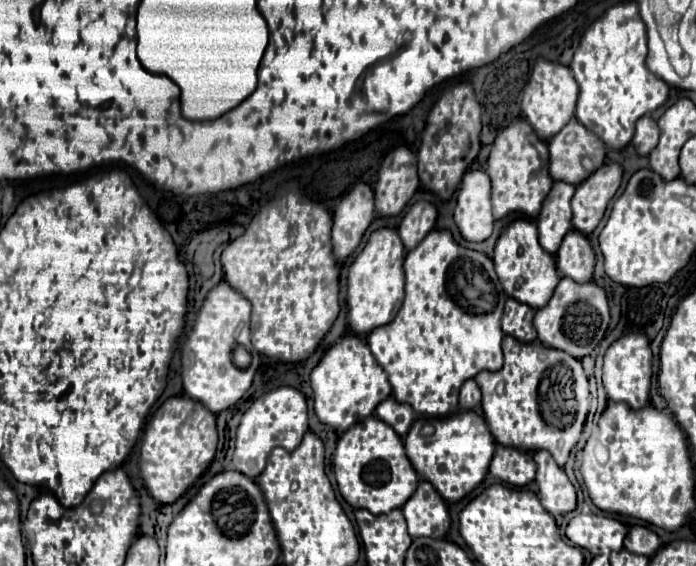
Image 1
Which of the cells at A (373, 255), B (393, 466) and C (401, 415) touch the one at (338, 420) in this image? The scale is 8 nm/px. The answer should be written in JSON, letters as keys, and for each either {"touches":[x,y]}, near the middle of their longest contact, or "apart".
{"A":{"touches":[357,334]},"B":{"touches":[355,423]},"C":{"touches":[380,403]}}

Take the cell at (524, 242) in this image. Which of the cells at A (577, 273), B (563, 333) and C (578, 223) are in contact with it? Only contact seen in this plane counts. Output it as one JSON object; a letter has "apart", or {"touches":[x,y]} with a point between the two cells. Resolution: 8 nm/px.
{"A":{"touches":[556,266]},"B":{"touches":[550,297]},"C":"apart"}

